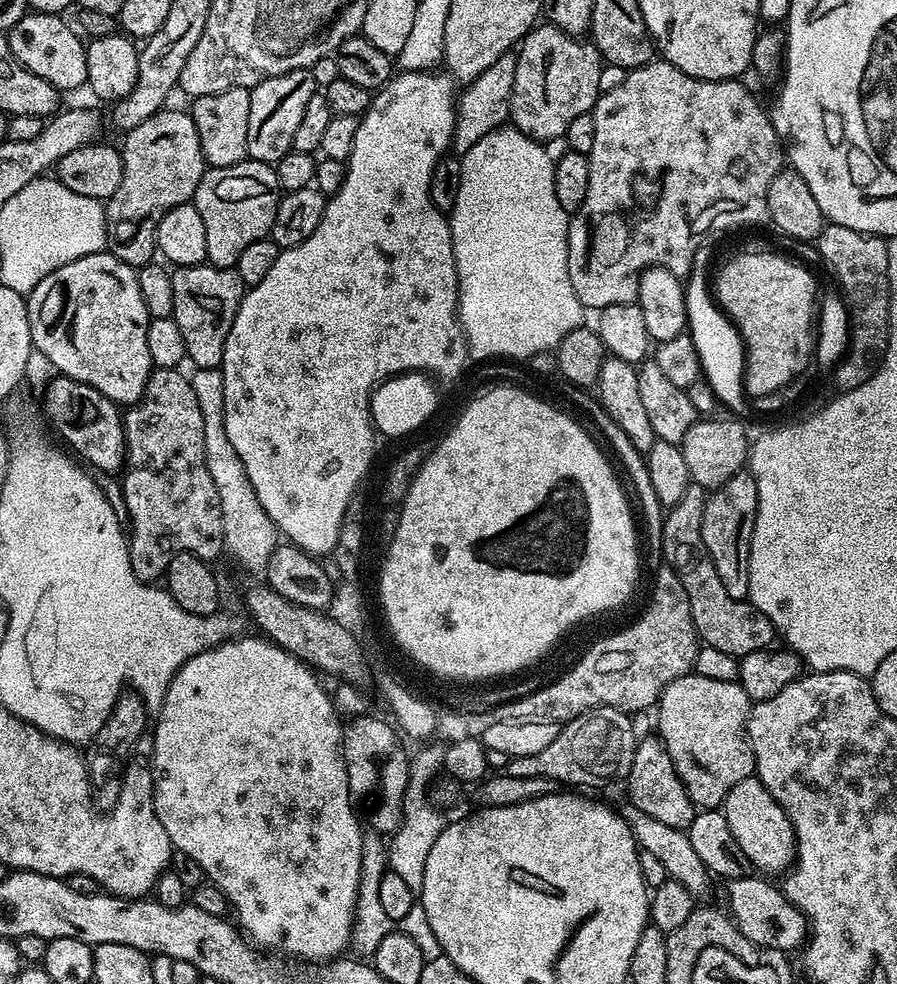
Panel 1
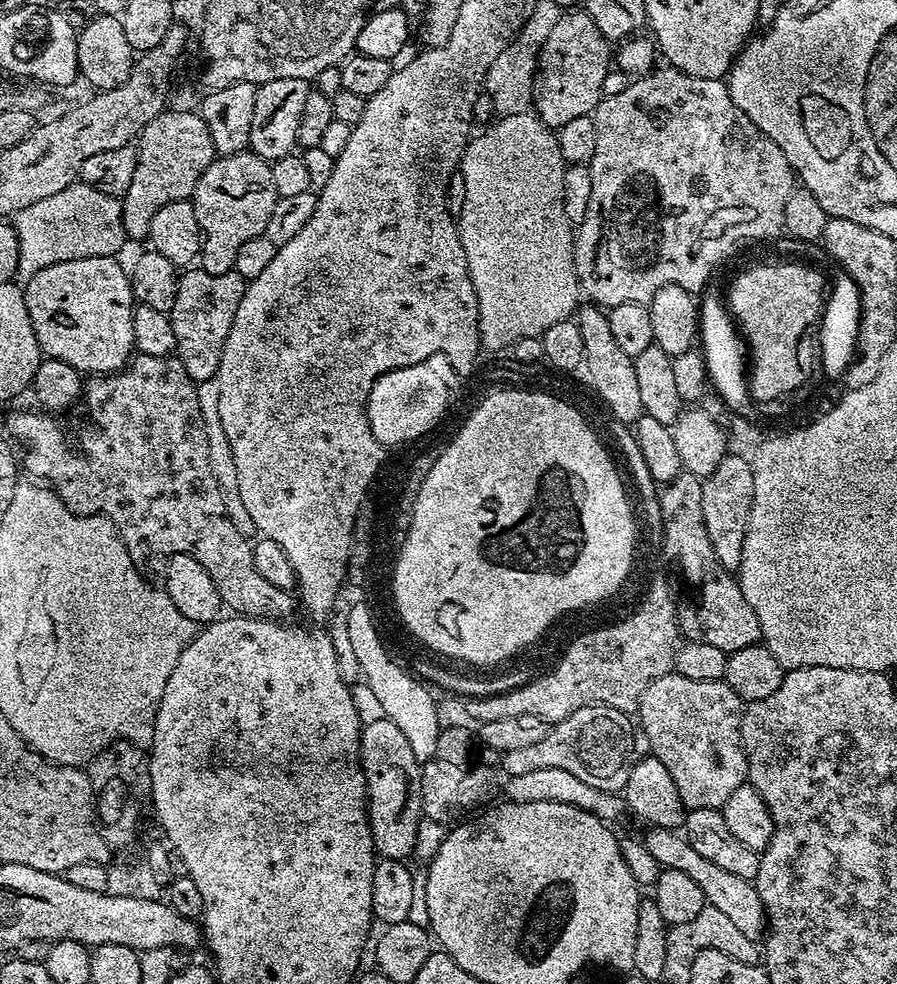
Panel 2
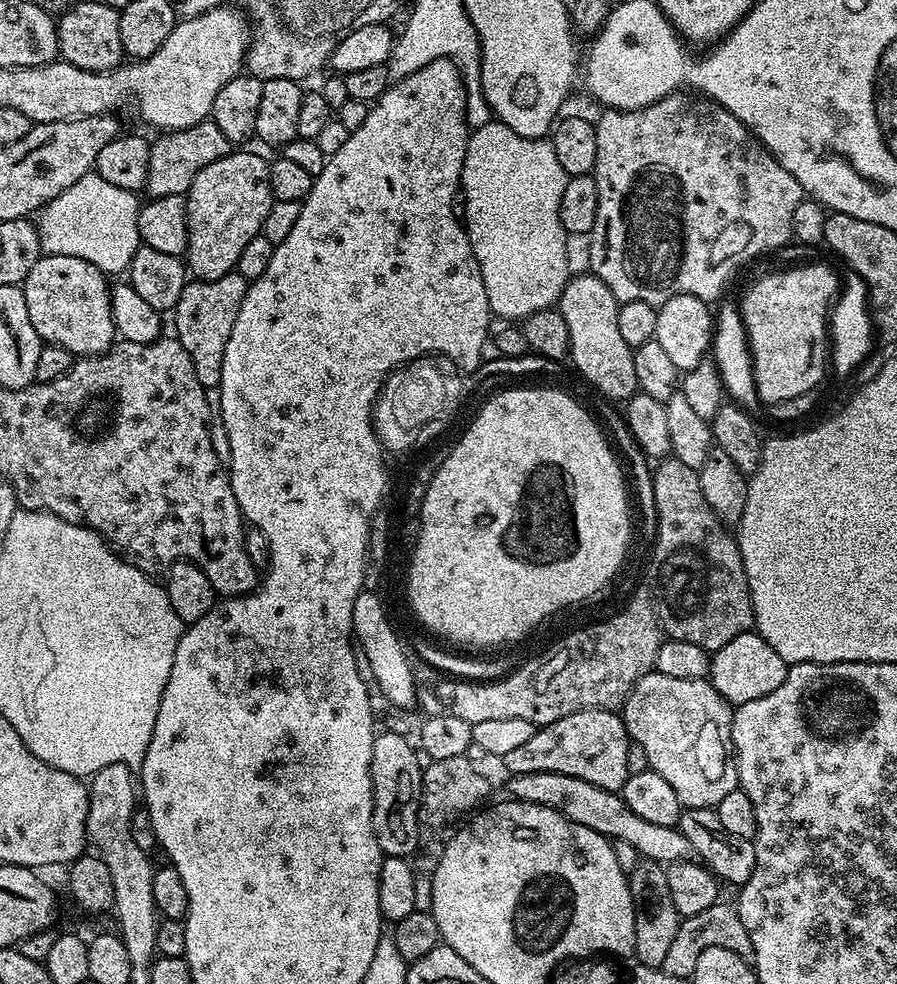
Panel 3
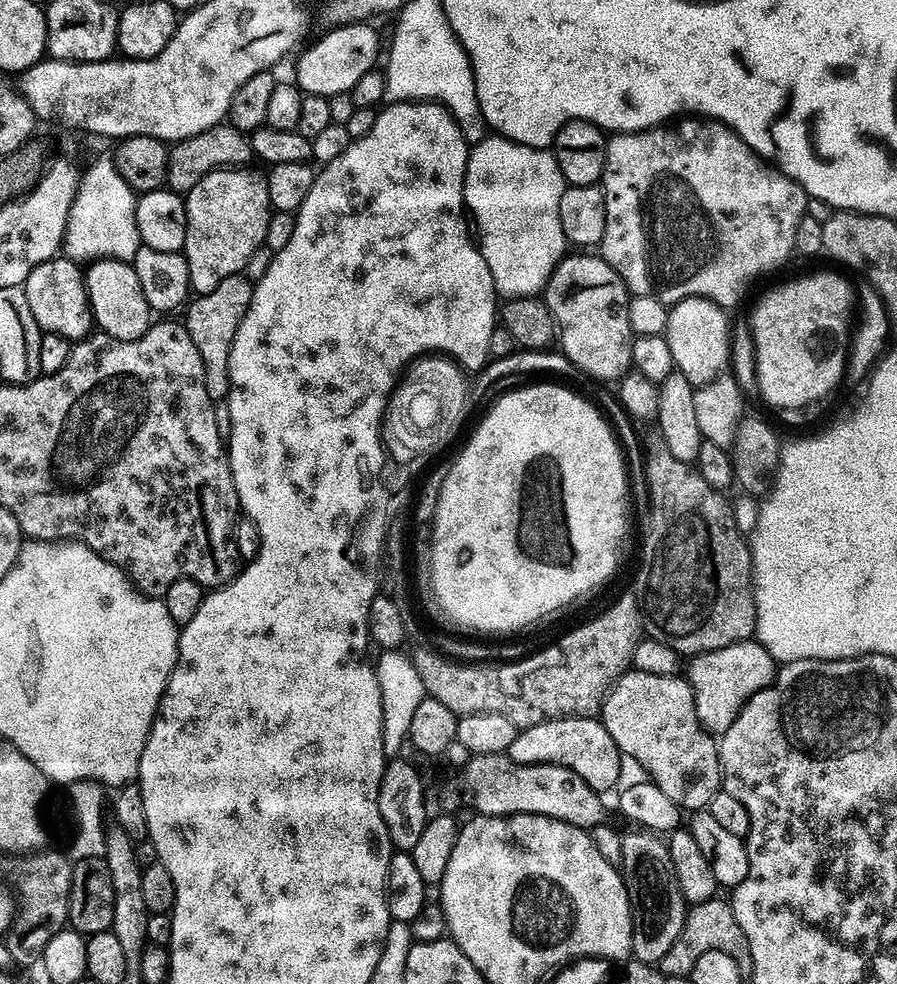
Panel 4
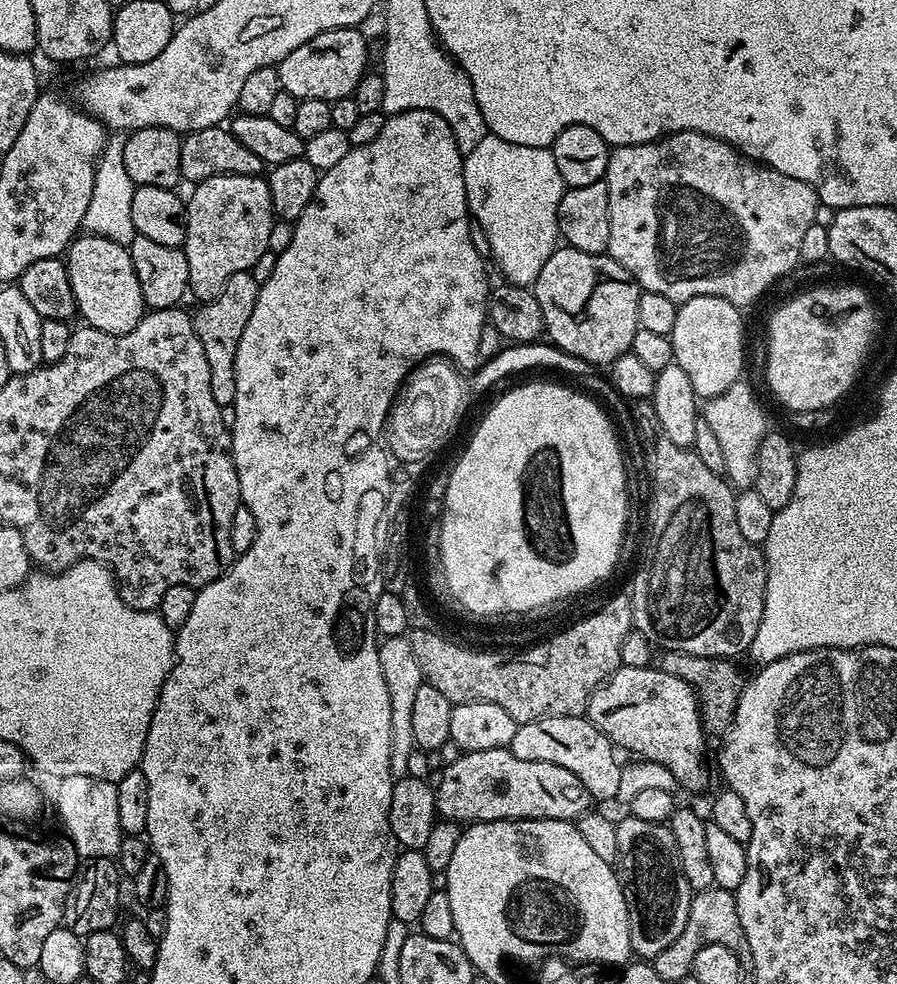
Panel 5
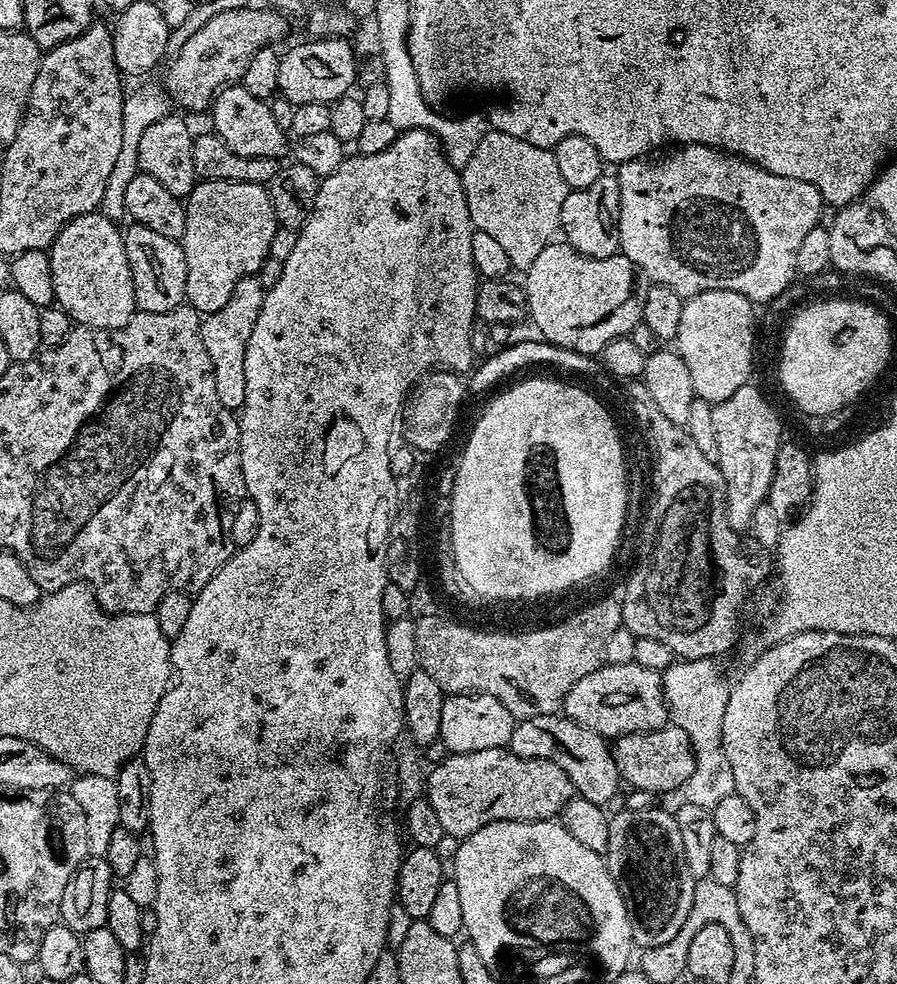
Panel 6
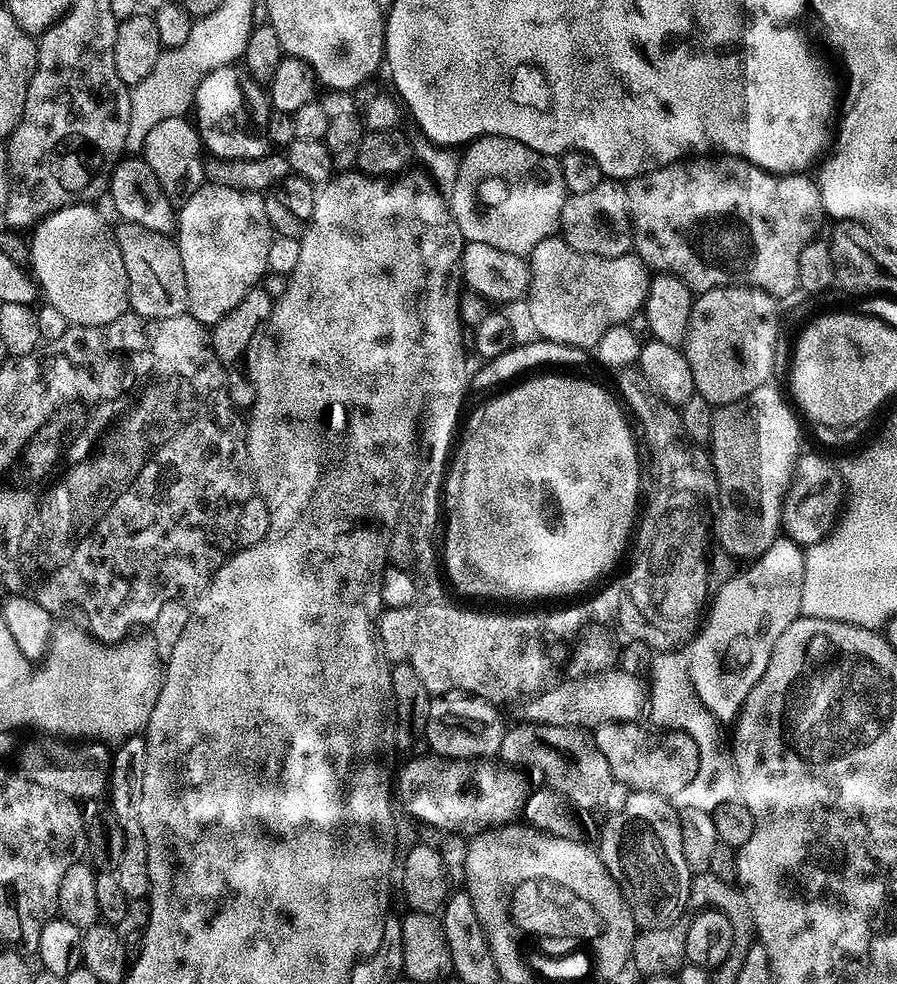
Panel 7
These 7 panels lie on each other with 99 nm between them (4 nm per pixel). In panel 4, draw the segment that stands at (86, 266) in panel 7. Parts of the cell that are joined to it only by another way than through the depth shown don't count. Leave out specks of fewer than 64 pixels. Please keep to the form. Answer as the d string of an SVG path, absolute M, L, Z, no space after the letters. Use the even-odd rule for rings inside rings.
M99 259L86 268L84 285L88 288L88 305L92 308L95 327L105 336L119 340L137 340L146 334L154 322L152 307L142 294L138 274L134 274L131 263L123 260Z

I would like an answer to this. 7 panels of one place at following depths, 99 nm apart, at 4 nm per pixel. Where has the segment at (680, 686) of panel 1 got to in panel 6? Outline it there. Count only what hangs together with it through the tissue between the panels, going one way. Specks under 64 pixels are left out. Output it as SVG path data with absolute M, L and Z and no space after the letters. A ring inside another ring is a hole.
M634 662L631 664L605 663L595 668L590 674L586 674L586 678L578 678L570 694L566 694L562 712L568 719L594 730L599 736L605 738L615 738L635 732L658 732L670 720L668 704L664 699L661 673L657 670L646 670L646 666L638 666Z

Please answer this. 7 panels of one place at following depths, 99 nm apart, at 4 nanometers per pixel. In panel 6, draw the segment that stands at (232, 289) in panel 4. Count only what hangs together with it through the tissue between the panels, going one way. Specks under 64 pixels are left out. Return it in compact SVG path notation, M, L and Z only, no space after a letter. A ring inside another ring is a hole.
M243 276L238 286L234 286L234 294L230 294L226 306L222 306L222 310L207 313L200 321L202 346L206 346L206 354L210 354L210 366L214 366L214 390L218 390L218 402L233 410L244 407L246 346L250 330L254 330L254 322L258 322L265 291L256 276Z

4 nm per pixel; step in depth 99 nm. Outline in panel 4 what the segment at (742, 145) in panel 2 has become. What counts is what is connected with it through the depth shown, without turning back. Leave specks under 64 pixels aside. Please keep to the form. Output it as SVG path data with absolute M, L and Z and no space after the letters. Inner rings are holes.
M684 118L677 124L680 124L677 128L657 126L641 132L618 132L608 140L602 181L606 198L606 228L602 230L598 255L616 271L618 278L632 296L653 296L669 306L677 300L701 296L720 308L732 310L743 298L744 291L751 286L752 280L758 279L763 272L774 271L779 264L787 262L788 255L793 255L794 230L797 229L800 219L809 211L810 197L802 190L802 186L798 186L798 182L794 182L779 168L758 155L754 149L746 146L744 139L733 128L727 128L720 121L711 118Z

